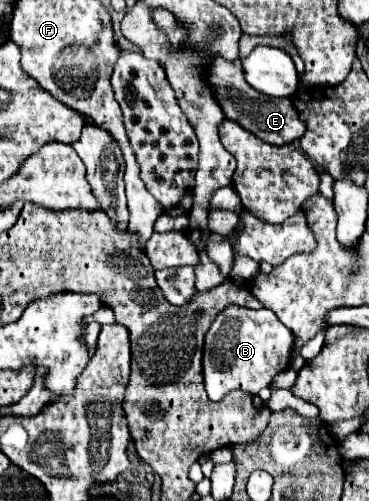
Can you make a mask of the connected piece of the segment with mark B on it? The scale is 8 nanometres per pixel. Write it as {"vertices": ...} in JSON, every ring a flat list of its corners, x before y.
{"vertices":[[228,306,224,312,216,316,212,322,206,344,204,344,204,384,210,400,222,400,230,390,244,390,250,394,258,394,262,388,268,388,274,376,290,366,290,354,294,346,294,334,290,328,280,324,280,320,272,314,272,310,248,310,238,306]]}

